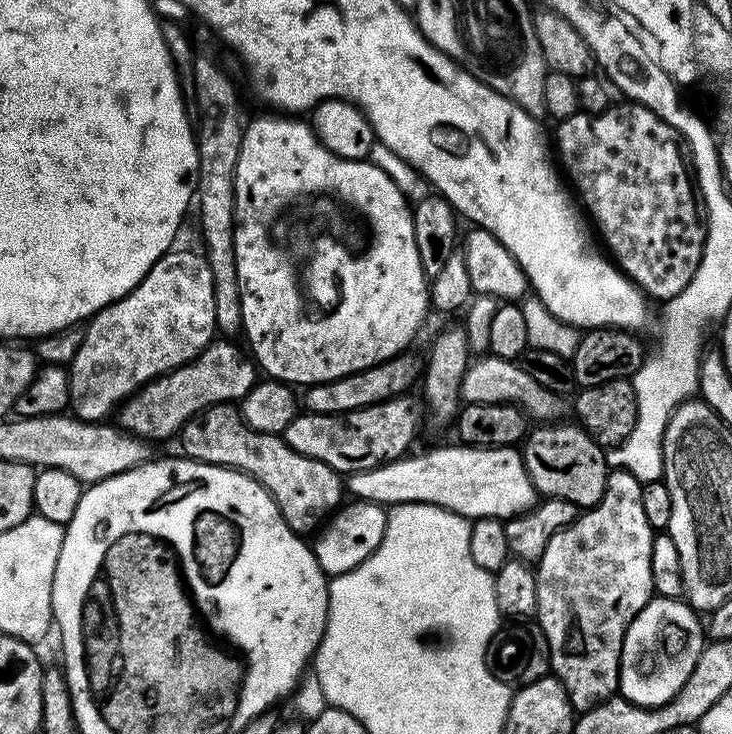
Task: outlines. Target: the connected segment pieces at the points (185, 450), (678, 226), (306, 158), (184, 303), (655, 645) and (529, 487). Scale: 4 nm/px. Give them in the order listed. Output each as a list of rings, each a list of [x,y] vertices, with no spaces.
[[[235,403],[215,404],[213,408],[205,408],[197,416],[191,416],[179,431],[179,440],[179,451],[187,459],[234,468],[257,480],[278,506],[282,518],[298,534],[315,533],[341,507],[340,495],[346,492],[341,473],[326,466],[326,462],[298,454],[298,450],[284,441],[283,435],[254,430],[245,422]]]
[[[623,102],[617,106],[609,106],[604,112],[585,112],[583,110],[575,112],[570,118],[559,121],[556,127],[556,140],[554,136],[554,152],[558,157],[559,167],[562,169],[563,175],[570,181],[571,187],[574,189],[575,195],[578,197],[579,203],[582,205],[583,211],[590,217],[591,223],[596,223],[595,231],[600,231],[599,239],[604,239],[603,247],[606,249],[607,255],[611,257],[617,268],[644,293],[645,296],[653,301],[667,302],[673,300],[678,294],[682,294],[682,290],[686,290],[686,286],[690,286],[690,278],[694,278],[694,270],[698,270],[698,266],[702,262],[702,254],[704,253],[704,243],[708,237],[708,226],[706,223],[705,213],[702,211],[702,197],[700,189],[694,179],[694,168],[690,163],[690,156],[684,153],[684,140],[681,129],[670,126],[656,112],[652,112],[645,104],[637,104],[635,102]]]
[[[272,114],[276,116],[260,116],[257,120],[249,119],[244,129],[244,137],[242,138],[242,146],[238,154],[238,166],[236,167],[236,225],[234,226],[234,254],[236,255],[236,269],[238,270],[238,286],[240,287],[240,301],[242,302],[242,336],[248,339],[248,344],[252,347],[251,355],[254,357],[255,363],[258,365],[259,371],[265,377],[279,380],[289,386],[297,386],[296,384],[304,384],[303,386],[311,386],[316,384],[330,383],[332,380],[344,379],[347,376],[354,375],[358,372],[364,372],[368,368],[372,368],[386,360],[391,360],[403,353],[408,348],[407,344],[416,336],[416,331],[424,324],[424,315],[430,312],[429,287],[430,281],[424,275],[422,270],[422,262],[418,258],[418,246],[414,246],[414,222],[412,221],[412,208],[410,201],[402,194],[402,190],[398,190],[398,186],[394,186],[394,182],[390,182],[390,178],[382,170],[378,170],[378,166],[374,166],[368,160],[347,160],[341,156],[335,156],[330,150],[326,150],[326,146],[322,146],[322,142],[316,137],[316,131],[312,129],[311,123],[302,121],[300,118],[293,118],[288,114]]]
[[[178,249],[160,258],[134,291],[87,323],[78,354],[68,366],[69,405],[77,419],[103,421],[142,385],[192,361],[213,341],[214,284],[208,259],[199,251]]]
[[[653,597],[632,619],[623,638],[619,668],[619,695],[644,708],[671,702],[681,692],[706,644],[703,623],[687,601]]]
[[[456,442],[453,448],[432,448],[417,456],[405,454],[398,460],[390,460],[365,472],[353,472],[347,477],[346,488],[357,500],[369,500],[375,504],[395,506],[398,504],[433,504],[450,510],[469,521],[482,518],[511,520],[529,512],[538,503],[538,488],[533,473],[526,470],[521,449],[516,446],[465,446]]]

